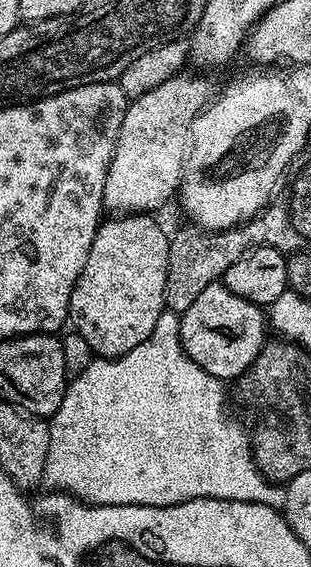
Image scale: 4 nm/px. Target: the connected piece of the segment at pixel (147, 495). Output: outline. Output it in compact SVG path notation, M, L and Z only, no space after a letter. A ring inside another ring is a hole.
M169 310L162 311L160 318L156 318L156 326L152 326L152 334L148 334L148 338L144 338L144 342L140 342L140 346L128 350L128 354L117 358L94 358L86 370L75 375L67 383L66 393L60 402L60 406L48 420L50 441L48 442L48 458L46 459L46 474L44 477L44 484L47 489L65 490L70 495L77 496L79 500L85 500L87 504L98 504L98 452L102 452L102 456L114 456L114 492L118 492L118 460L122 460L122 456L130 456L130 501L133 504L163 508L173 504L182 504L185 500L199 500L200 498L260 504L264 500L261 492L274 488L270 492L270 497L268 497L270 507L279 510L285 509L285 487L272 487L271 481L262 475L261 470L254 463L251 433L249 431L246 433L245 426L230 413L230 408L226 405L226 392L222 389L225 388L223 381L217 380L215 376L208 374L208 370L204 370L199 364L192 362L192 358L188 358L188 354L183 350L180 342L181 321L182 317L179 313ZM114 380L122 380L122 384L118 384L118 388L122 388L122 396L114 396Z

